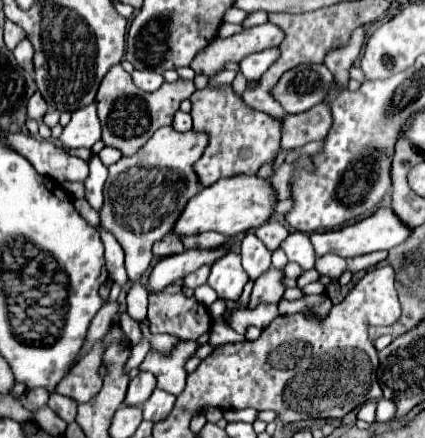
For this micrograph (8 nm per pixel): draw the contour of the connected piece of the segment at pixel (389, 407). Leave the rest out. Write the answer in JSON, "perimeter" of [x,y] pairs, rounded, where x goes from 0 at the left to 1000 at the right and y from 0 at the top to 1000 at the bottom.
{"perimeter":[[[896,909],[887,918],[887,963],[911,963],[929,950],[929,918]]]}

